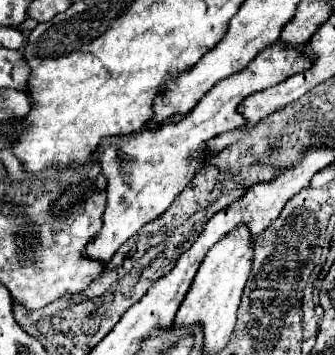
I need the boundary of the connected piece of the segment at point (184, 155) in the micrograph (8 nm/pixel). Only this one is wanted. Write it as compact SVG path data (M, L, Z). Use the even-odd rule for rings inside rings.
M277 41L265 47L243 71L219 81L181 121L163 125L163 129L157 131L104 138L96 152L101 159L102 172L107 177L107 209L103 213L103 229L87 245L85 255L101 263L109 263L113 253L131 235L135 235L145 223L163 215L187 183L191 183L209 157L207 141L221 133L243 129L247 119L239 115L237 107L245 97L281 83L287 75L307 71L307 67L311 67L311 59L303 59L303 47L279 47Z

